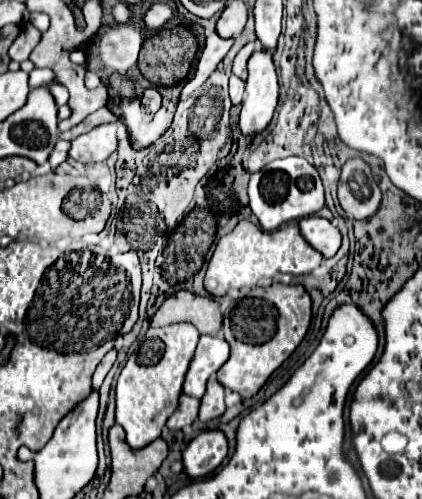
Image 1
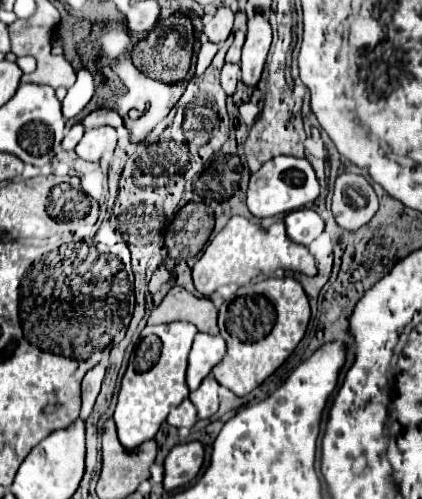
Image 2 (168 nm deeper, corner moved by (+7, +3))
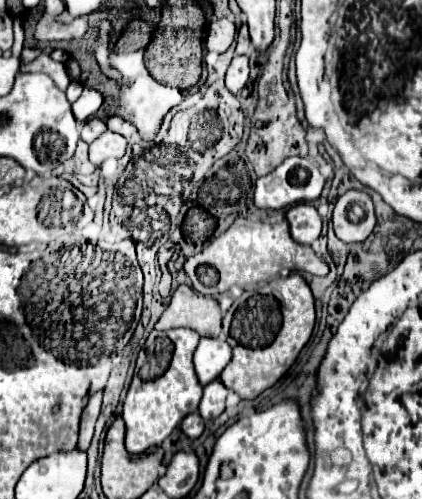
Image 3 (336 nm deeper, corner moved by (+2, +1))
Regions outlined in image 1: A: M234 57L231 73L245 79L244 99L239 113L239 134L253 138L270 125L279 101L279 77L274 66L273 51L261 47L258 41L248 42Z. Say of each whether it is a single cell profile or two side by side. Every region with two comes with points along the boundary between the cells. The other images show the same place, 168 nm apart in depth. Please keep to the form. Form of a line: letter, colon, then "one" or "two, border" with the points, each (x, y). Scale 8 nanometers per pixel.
A: two, border (260, 46), (248, 57), (246, 62), (246, 79)

